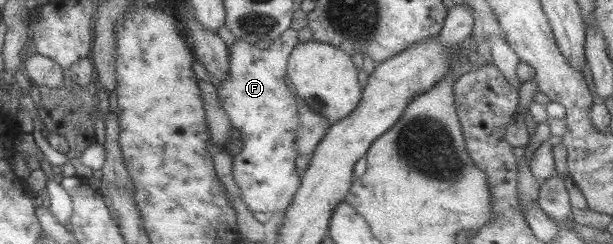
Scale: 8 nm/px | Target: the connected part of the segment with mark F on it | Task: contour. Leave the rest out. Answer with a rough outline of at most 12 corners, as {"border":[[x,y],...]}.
{"border":[[298,32],[228,44],[217,89],[240,131],[232,177],[251,211],[284,215],[301,185],[286,85]]}

